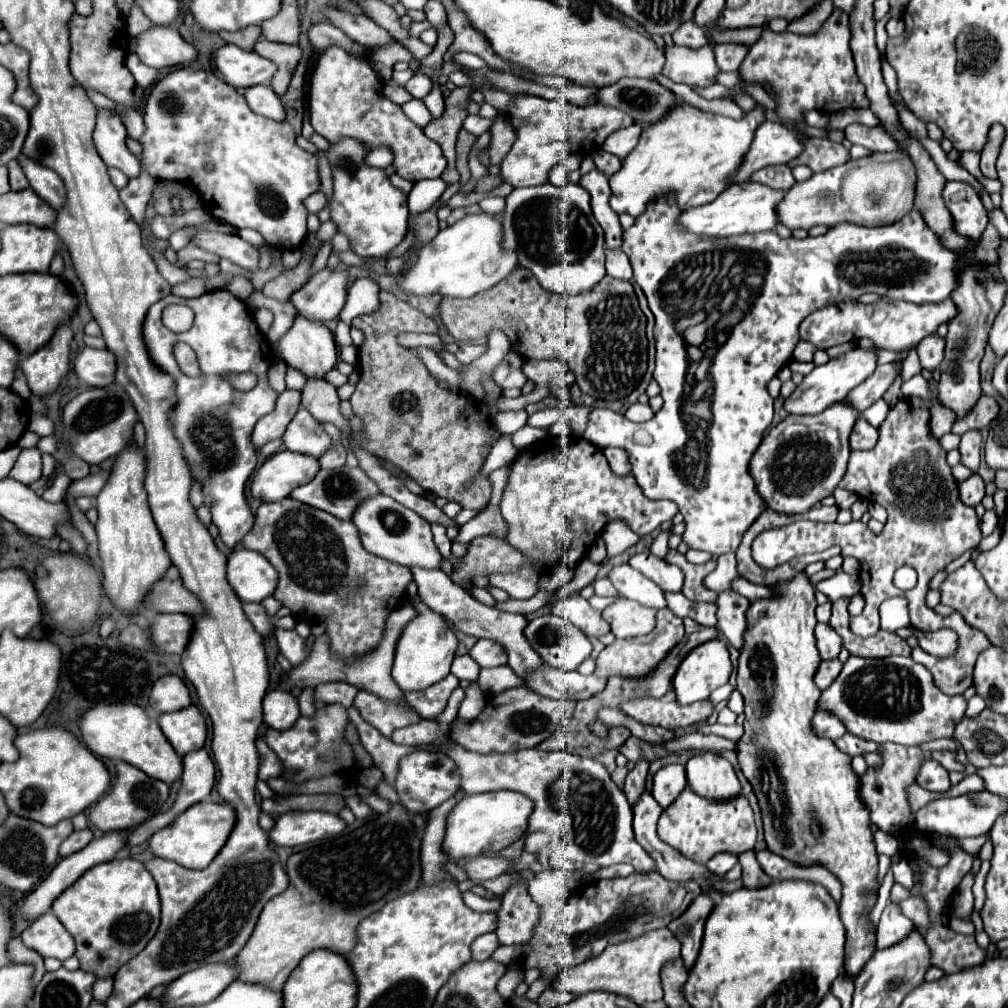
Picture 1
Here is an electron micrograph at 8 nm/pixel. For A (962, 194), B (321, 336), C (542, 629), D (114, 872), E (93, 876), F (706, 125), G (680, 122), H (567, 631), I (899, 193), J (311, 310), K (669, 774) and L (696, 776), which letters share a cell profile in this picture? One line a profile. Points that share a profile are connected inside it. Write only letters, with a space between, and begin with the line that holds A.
A
B
C H
D E
F G
I
J
K
L

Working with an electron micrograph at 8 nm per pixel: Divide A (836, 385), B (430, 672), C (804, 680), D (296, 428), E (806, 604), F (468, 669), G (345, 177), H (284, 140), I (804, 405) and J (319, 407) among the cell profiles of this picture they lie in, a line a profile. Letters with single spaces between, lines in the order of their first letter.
A I
B
C E
D
F
G
H
J

